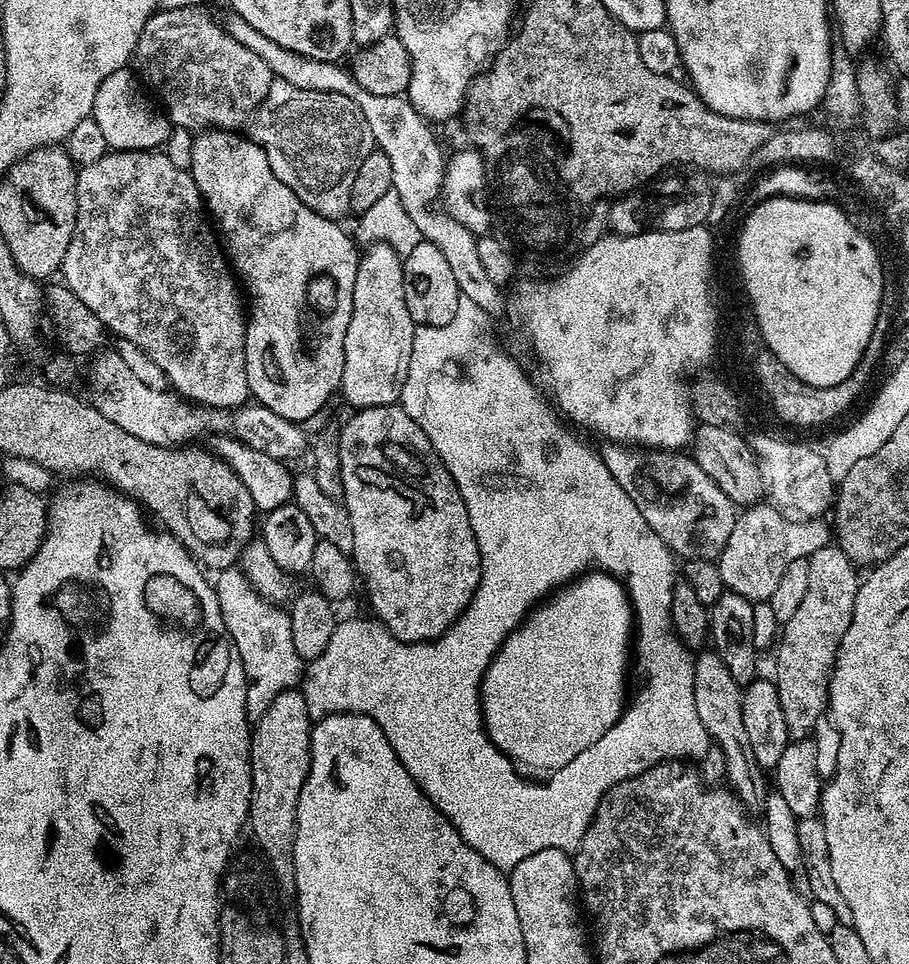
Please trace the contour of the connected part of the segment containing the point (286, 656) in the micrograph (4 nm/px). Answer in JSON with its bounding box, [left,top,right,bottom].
[214,566,306,720]

